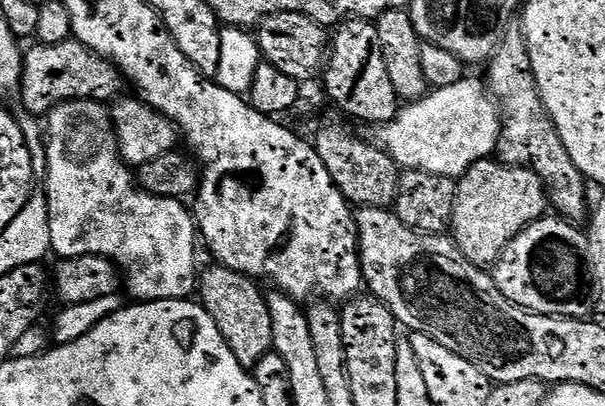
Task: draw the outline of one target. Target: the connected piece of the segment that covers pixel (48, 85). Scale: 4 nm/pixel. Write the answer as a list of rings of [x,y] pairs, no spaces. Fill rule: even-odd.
[[[74,39],[65,40],[58,45],[33,44],[31,50],[26,50],[23,59],[23,79],[21,94],[23,105],[31,113],[46,115],[64,101],[101,101],[111,103],[125,84],[125,77],[111,63],[90,51],[81,42]]]

